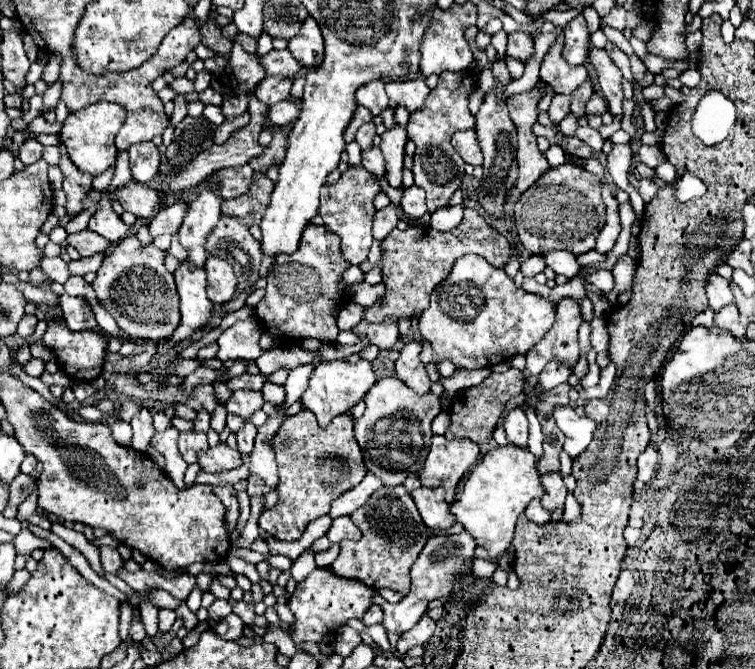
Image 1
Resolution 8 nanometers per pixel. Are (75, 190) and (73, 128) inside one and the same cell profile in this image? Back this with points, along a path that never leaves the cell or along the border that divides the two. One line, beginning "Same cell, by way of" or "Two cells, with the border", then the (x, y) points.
Two cells, with the border (61, 143), (64, 144), (67, 156), (75, 165), (75, 168), (93, 178)

